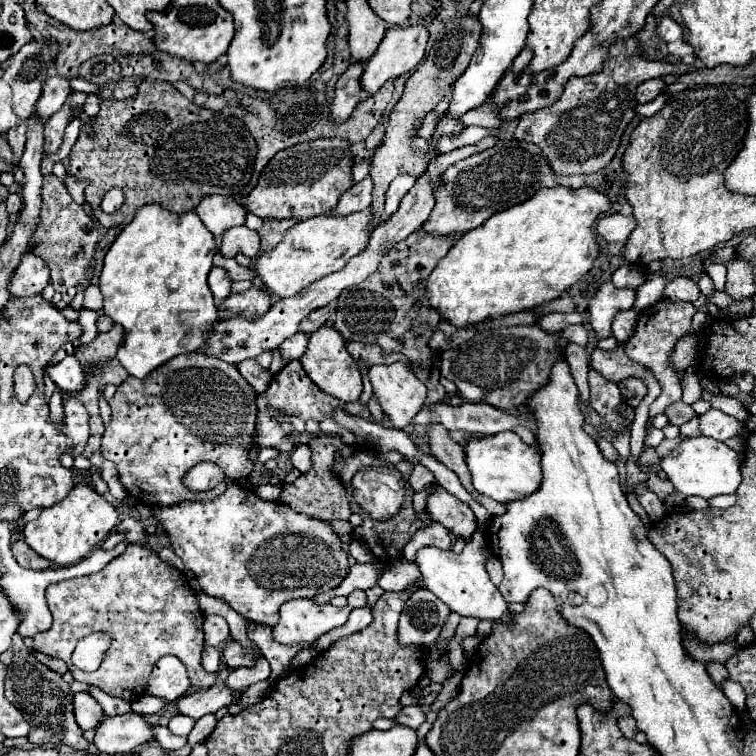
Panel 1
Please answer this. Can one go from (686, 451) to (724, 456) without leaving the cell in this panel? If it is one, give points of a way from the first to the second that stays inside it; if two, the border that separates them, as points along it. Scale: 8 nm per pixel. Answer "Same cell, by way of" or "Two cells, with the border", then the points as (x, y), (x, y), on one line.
Same cell, by way of (687, 452)

